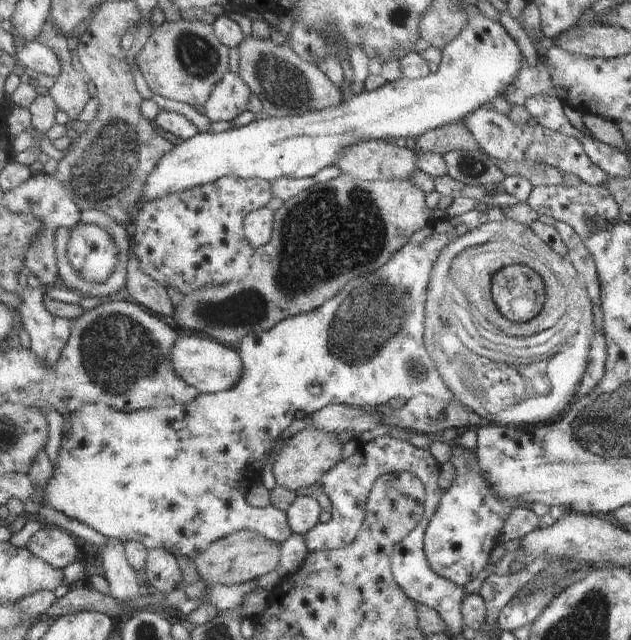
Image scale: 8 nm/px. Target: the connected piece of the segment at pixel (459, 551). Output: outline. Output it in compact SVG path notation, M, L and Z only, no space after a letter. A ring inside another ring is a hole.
M459 446L451 448L449 461L454 469L454 479L450 487L442 493L438 509L430 518L425 533L425 552L426 559L429 559L430 571L462 588L482 571L488 561L488 553L497 545L498 533L510 511L516 507L528 511L531 503L498 499L489 483L482 479L477 455L474 455L473 451L462 451Z

